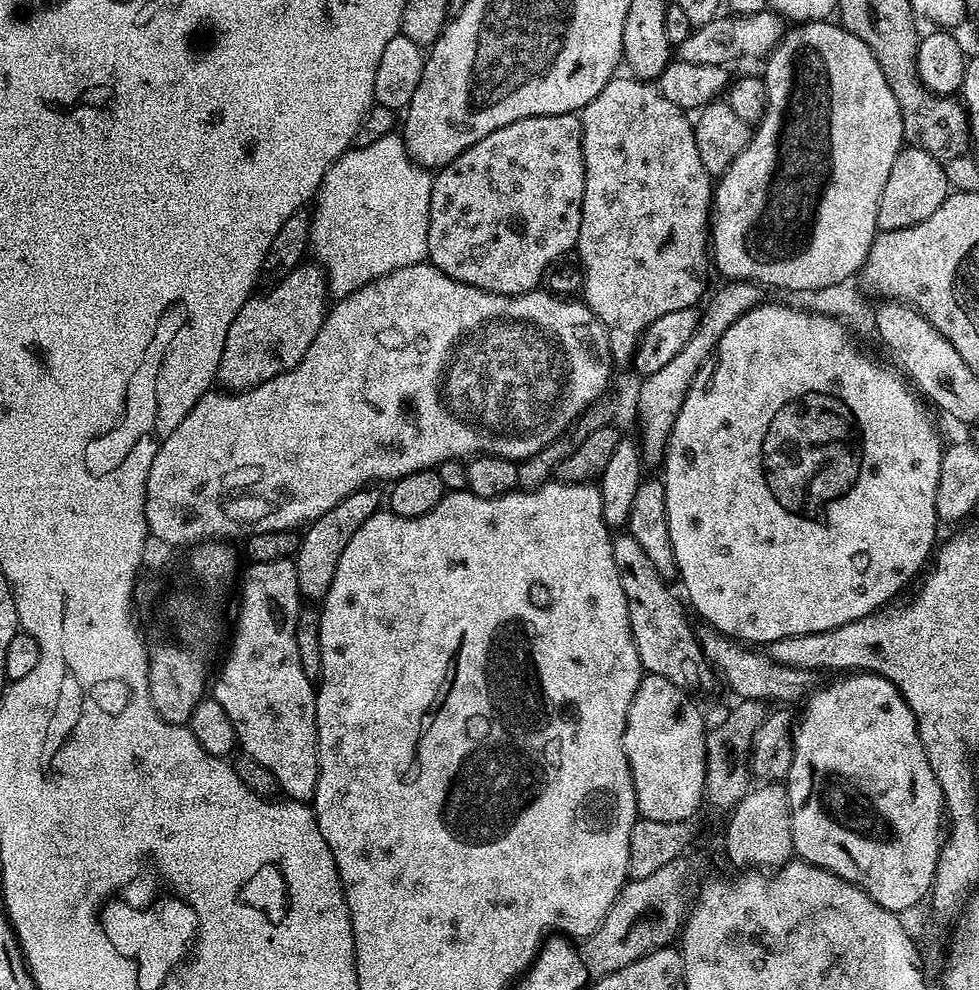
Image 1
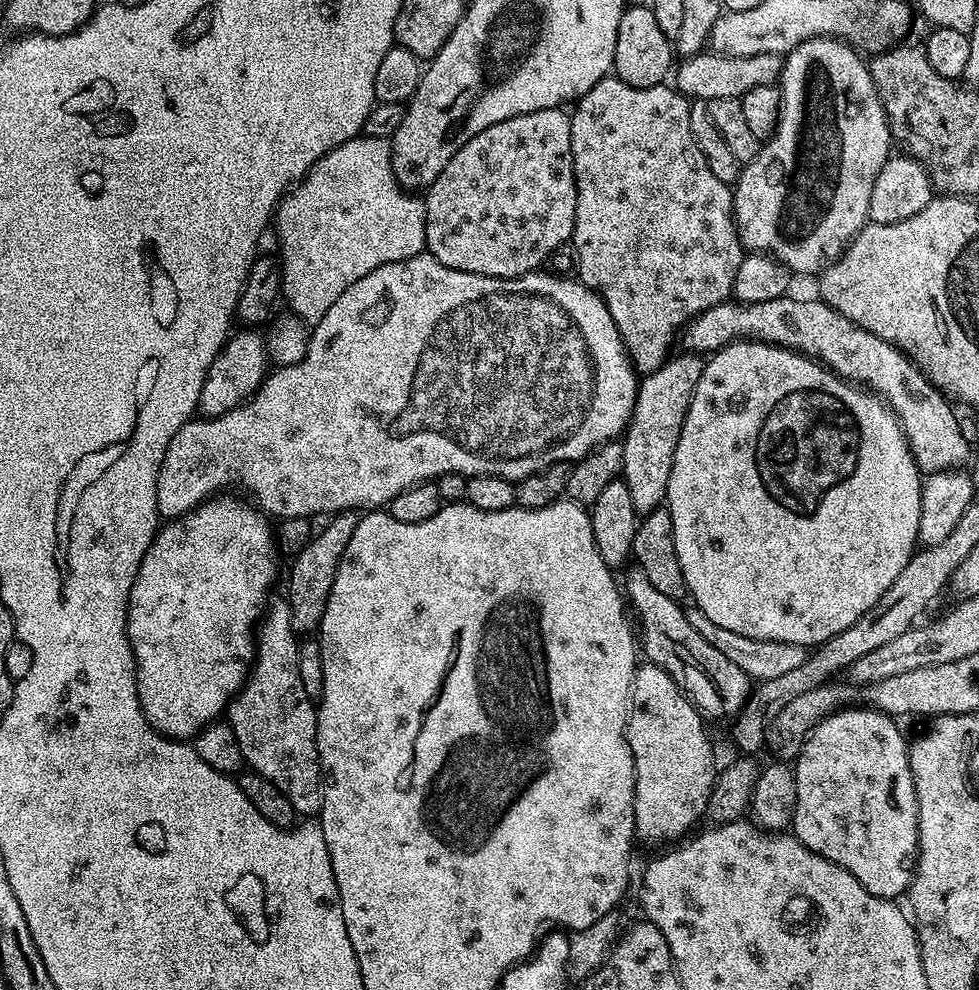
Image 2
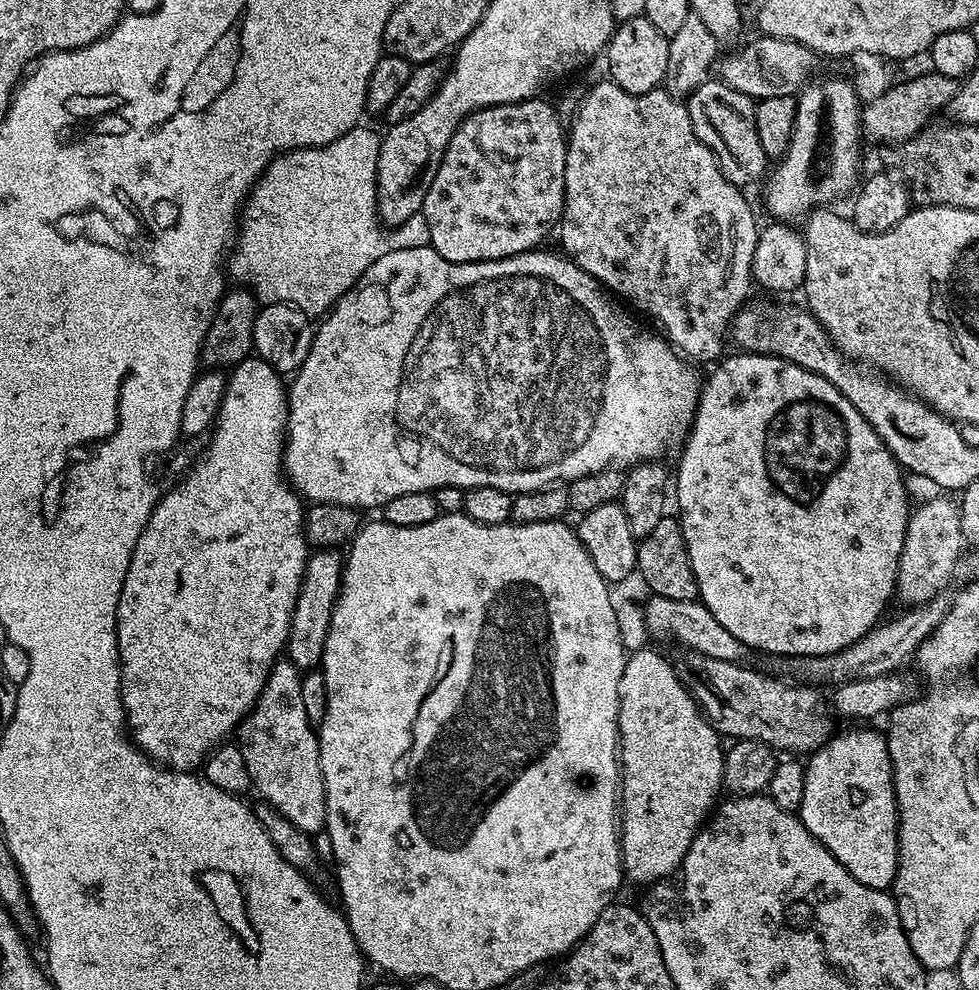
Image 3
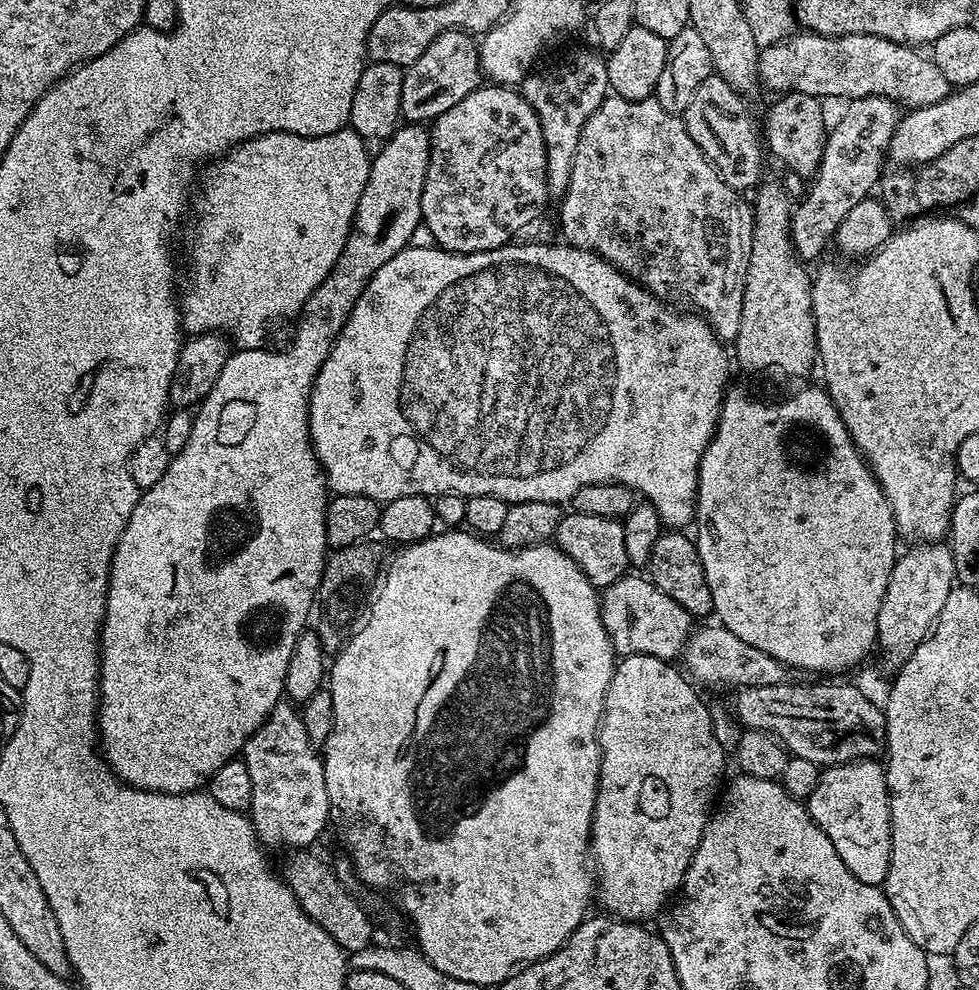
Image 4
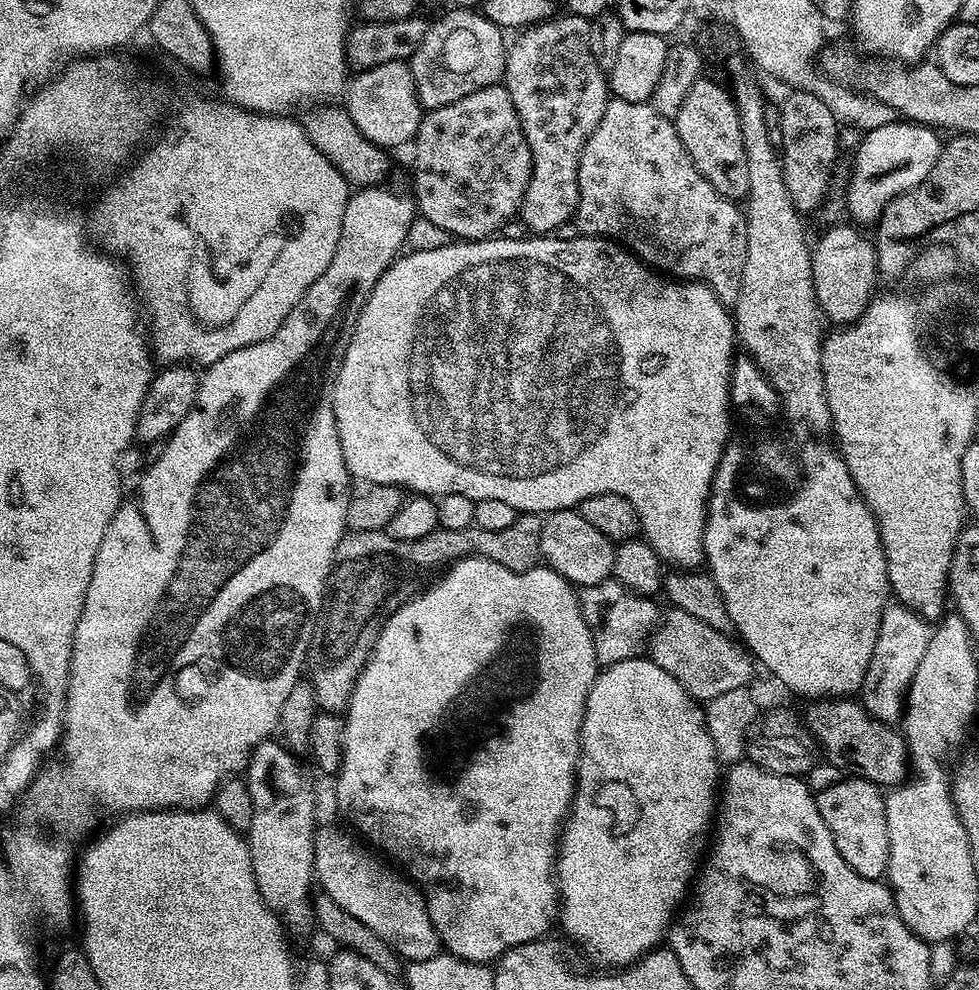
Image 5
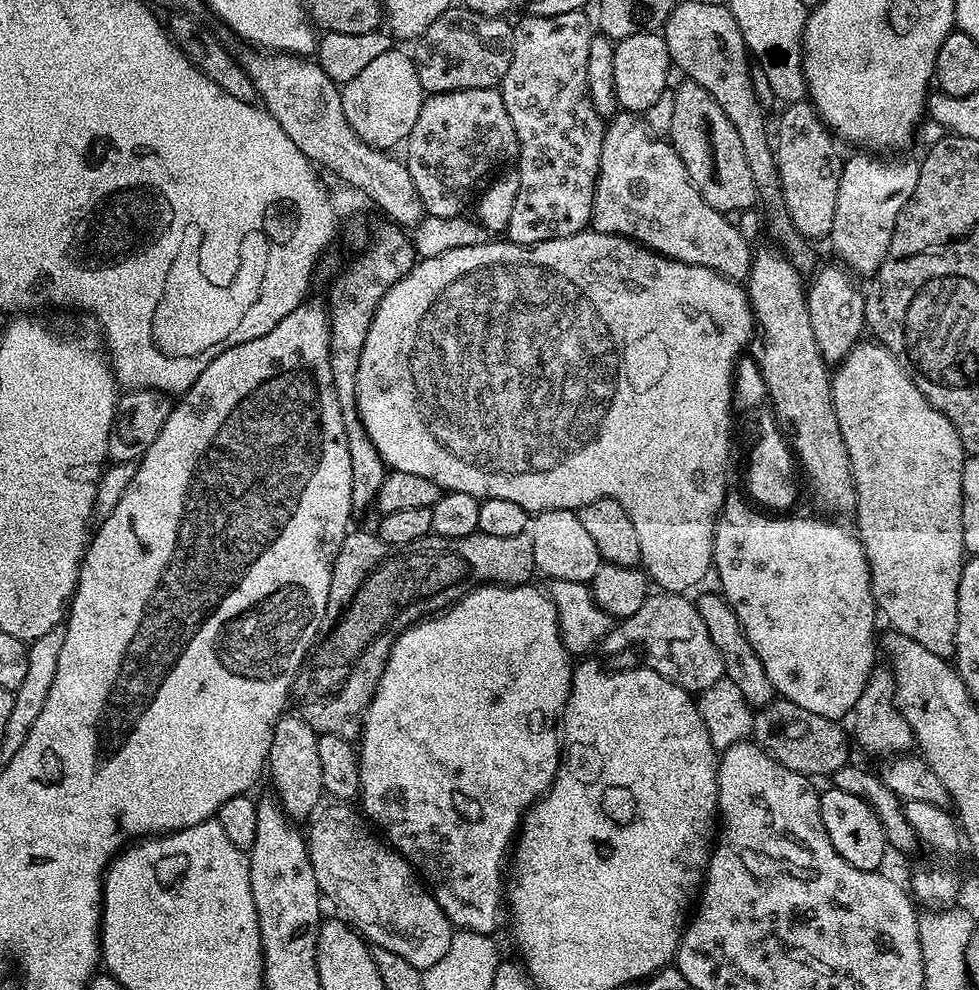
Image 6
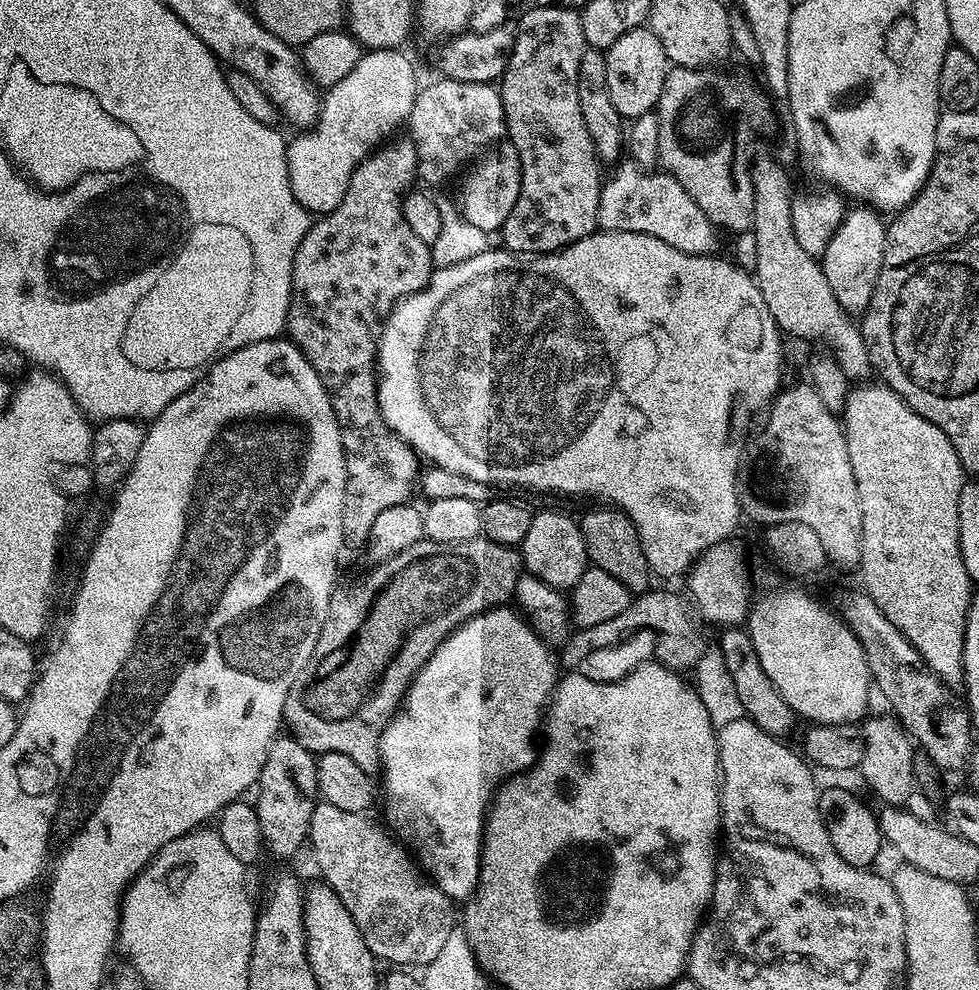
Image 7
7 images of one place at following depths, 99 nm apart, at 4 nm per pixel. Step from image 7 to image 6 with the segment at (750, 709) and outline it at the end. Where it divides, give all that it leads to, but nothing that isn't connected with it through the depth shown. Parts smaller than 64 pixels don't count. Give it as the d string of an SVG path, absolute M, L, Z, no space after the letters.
M719 591L703 592L699 593L700 597L695 597L694 603L698 610L698 618L702 618L714 646L718 646L718 654L722 654L724 679L738 686L743 698L746 698L753 710L767 707L774 699L774 689L770 678L766 678L766 666L762 666L762 658L754 654L754 646L750 646L750 638L746 638L742 622L738 622L738 614L734 614L734 610Z

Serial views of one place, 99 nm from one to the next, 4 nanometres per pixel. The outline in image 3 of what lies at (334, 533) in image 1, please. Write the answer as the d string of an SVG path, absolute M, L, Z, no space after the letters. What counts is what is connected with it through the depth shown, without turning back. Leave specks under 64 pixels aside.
M337 549L316 550L309 555L308 565L302 574L302 586L294 602L294 614L288 631L286 659L296 668L316 670L321 667L332 611L340 594L340 578L343 570L344 556Z

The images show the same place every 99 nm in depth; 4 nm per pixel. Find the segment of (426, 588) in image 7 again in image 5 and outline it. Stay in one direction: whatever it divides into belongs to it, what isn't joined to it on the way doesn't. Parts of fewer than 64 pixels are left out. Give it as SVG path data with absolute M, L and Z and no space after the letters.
M520 514L511 526L506 526L506 530L482 530L478 527L463 528L462 530L446 530L445 528L438 527L430 534L426 534L426 538L418 538L414 542L402 542L390 538L387 531L383 532L354 532L349 531L338 542L336 553L332 559L332 572L328 576L328 586L324 594L324 607L321 611L319 621L316 625L316 633L312 635L312 642L308 649L308 659L306 661L306 679L312 685L314 694L316 695L317 709L325 712L335 712L337 714L343 713L348 707L348 700L352 696L352 691L356 685L356 679L359 678L361 670L364 669L365 662L368 661L369 656L372 655L372 648L376 644L376 640L380 636L380 632L384 628L384 624L392 617L395 612L407 604L413 596L417 595L425 587L427 578L431 572L439 573L441 570L447 569L449 564L455 564L458 560L465 560L468 556L481 556L487 560L498 562L502 566L506 566L506 570L514 570L515 572L525 572L531 568L537 567L541 563L542 557L540 555L540 547L542 546L542 530L544 529L545 517L540 514Z

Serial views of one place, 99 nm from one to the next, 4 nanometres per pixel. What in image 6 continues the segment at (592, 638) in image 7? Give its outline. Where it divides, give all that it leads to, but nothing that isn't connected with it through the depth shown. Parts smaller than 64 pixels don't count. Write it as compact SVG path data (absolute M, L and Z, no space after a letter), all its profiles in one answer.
M663 590L649 594L646 602L642 602L642 607L635 614L630 614L625 620L615 623L613 628L604 635L604 641L600 643L599 651L601 653L628 652L631 648L641 648L644 651L643 663L658 674L662 674L662 678L682 686L686 691L693 694L705 692L708 687L712 687L724 679L722 654L718 654L718 646L714 646L709 632L706 631L706 625L702 623L702 618L698 618L695 603L688 599L687 595Z

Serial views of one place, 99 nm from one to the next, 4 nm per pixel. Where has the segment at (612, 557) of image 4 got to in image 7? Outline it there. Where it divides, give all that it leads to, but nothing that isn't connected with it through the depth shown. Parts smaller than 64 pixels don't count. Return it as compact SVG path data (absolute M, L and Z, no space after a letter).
M537 511L530 522L530 530L526 530L526 538L518 545L522 557L523 567L527 575L536 576L542 582L561 590L571 590L582 578L582 574L590 567L586 542L580 533L579 523L571 520L564 512L539 512Z

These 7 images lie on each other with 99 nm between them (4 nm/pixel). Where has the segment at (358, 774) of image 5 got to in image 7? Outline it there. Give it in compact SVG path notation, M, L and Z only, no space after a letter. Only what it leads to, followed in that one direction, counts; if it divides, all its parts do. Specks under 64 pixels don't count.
M497 606L489 608L487 612L480 612L471 616L459 628L456 628L438 646L422 670L413 678L412 685L400 701L400 707L390 718L386 730L380 739L380 767L384 776L382 784L382 800L384 796L383 823L394 833L400 842L414 857L415 863L426 873L428 880L436 884L442 894L453 902L467 902L476 895L476 885L480 883L480 851L484 849L484 821L488 818L488 810L496 789L505 780L527 772L536 762L538 755L538 736L536 727L541 727L542 717L545 715L552 692L556 688L558 660L552 657L553 649L545 644L544 639L537 634L531 623L515 607Z

